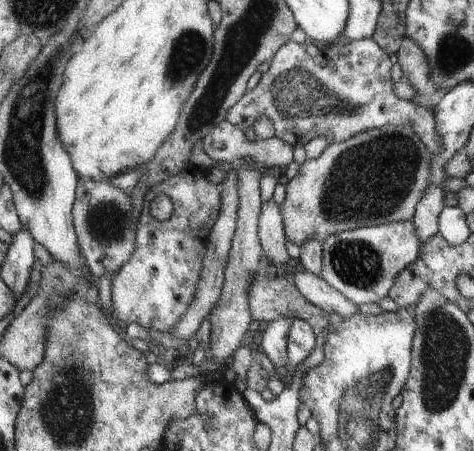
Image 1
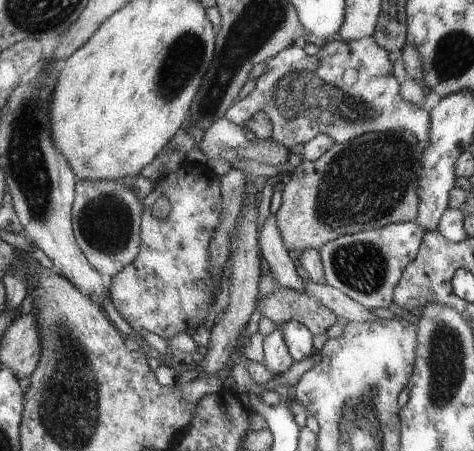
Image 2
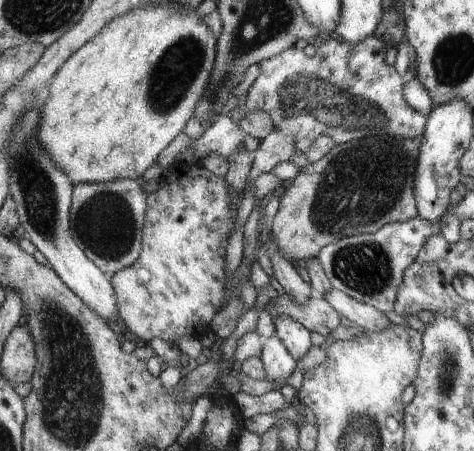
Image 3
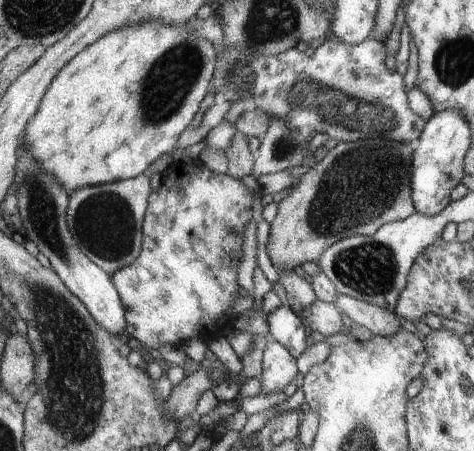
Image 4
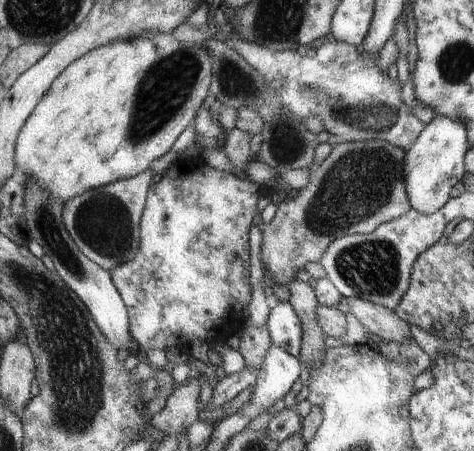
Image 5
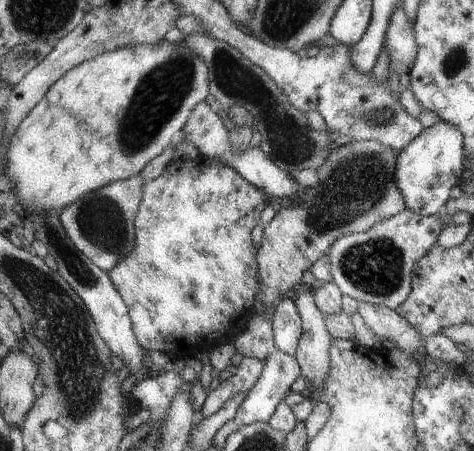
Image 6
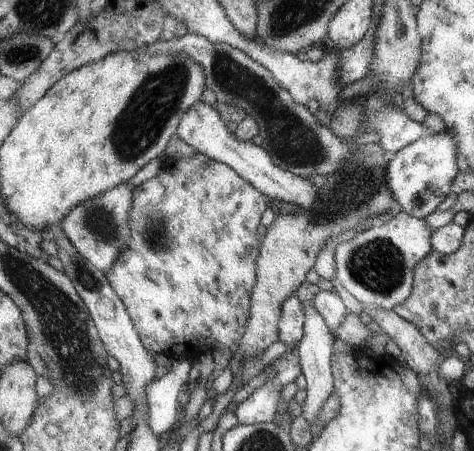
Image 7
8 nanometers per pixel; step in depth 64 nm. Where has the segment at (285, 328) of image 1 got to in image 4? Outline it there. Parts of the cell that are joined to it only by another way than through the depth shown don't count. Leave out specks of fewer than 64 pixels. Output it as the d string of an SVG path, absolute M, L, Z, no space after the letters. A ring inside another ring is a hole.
M267 338L265 350L263 350L263 374L261 380L261 394L281 392L289 382L293 382L297 374L295 356L289 354L285 346L281 346L277 340Z

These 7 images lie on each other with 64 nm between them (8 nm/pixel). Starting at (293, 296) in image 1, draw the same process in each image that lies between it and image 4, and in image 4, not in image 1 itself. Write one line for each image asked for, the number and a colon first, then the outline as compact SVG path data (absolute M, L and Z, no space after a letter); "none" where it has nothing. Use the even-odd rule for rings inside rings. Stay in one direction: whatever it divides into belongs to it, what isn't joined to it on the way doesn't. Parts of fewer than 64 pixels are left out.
2: M279 284L269 296L257 300L257 312L261 318L275 322L275 326L285 322L301 322L313 336L325 336L325 330L335 324L337 318L315 298L293 288L283 288Z
3: M281 294L265 306L267 314L275 322L277 318L293 318L309 332L327 336L337 324L341 314L335 312L321 296L311 296L307 302L295 302L289 294Z
4: M315 300L309 308L301 310L295 316L299 316L299 320L305 328L311 328L311 332L319 332L325 338L339 334L343 330L341 312L335 308L333 302L327 304L323 300Z

